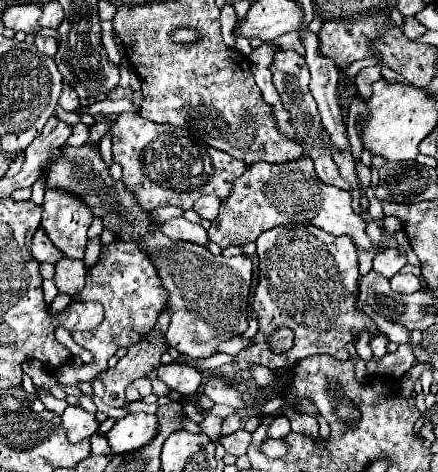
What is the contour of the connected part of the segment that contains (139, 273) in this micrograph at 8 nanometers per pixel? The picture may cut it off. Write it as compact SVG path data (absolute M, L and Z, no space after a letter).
M115 239L111 245L101 249L101 257L93 265L91 273L87 273L85 289L77 295L77 301L99 301L105 307L105 319L93 331L73 333L75 343L89 349L95 359L93 363L79 367L77 373L65 373L65 367L55 373L57 381L69 387L77 387L81 381L91 381L95 375L107 371L107 361L119 347L139 343L155 327L155 321L163 311L165 289L161 287L161 279L149 257L143 255L143 251L135 243Z

